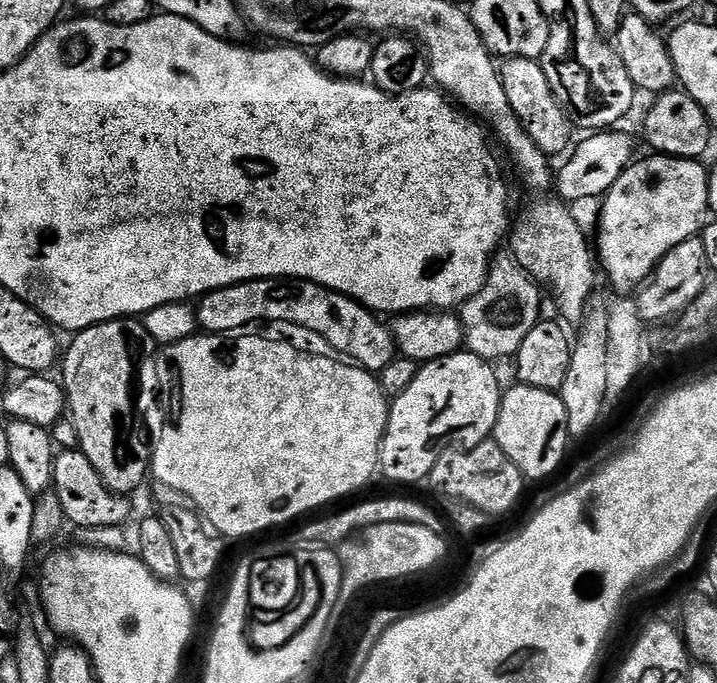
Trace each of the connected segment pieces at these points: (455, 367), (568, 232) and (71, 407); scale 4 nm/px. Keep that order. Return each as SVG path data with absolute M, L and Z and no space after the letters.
M461 350L420 364L420 372L391 401L388 425L380 447L379 471L396 484L427 481L444 452L473 448L495 430L502 395L500 380L491 363Z
M556 198L534 201L517 220L515 217L511 225L510 255L520 264L521 270L556 302L559 319L576 326L588 315L593 303L598 264L589 237L588 240L584 237L579 222L568 208L571 207L567 203Z
M136 318L95 324L75 333L71 340L72 345L62 356L62 383L64 395L68 397L67 411L78 434L79 451L90 458L94 470L98 470L111 492L133 494L143 486L144 476L146 480L149 475L152 449L150 440L136 429L132 387L136 384L136 375L147 364L149 367L158 345Z

